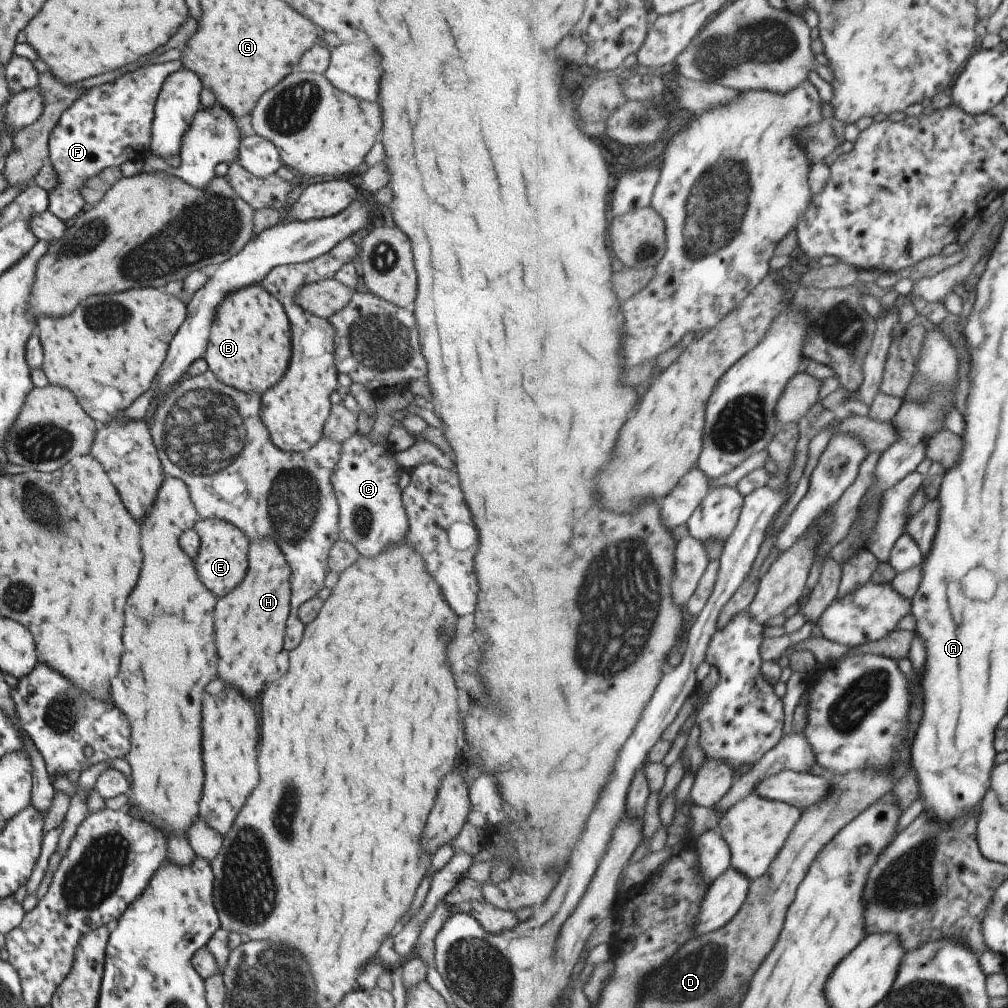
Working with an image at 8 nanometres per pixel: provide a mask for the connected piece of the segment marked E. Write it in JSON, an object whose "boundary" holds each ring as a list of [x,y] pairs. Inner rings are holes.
{"boundary":[[[218,518],[198,519],[193,526],[199,539],[198,553],[194,560],[197,578],[218,599],[224,597],[243,578],[247,566],[250,541],[233,523]]]}

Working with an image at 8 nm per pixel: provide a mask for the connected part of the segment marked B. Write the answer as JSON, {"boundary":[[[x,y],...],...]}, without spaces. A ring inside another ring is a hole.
{"boundary":[[[255,283],[226,294],[216,306],[202,359],[224,385],[261,396],[285,372],[290,344],[288,318],[281,303]]]}

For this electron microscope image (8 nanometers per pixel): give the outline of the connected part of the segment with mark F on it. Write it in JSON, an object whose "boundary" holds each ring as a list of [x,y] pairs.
{"boundary":[[[174,55],[169,62],[149,64],[128,71],[112,82],[85,89],[64,111],[61,111],[57,122],[49,131],[47,162],[56,172],[58,183],[47,193],[46,210],[63,222],[70,223],[85,204],[80,189],[84,182],[96,177],[103,169],[119,167],[127,160],[142,160],[147,158],[150,150],[151,125],[154,104],[162,87],[162,82],[168,74],[182,66],[179,56]]]}

